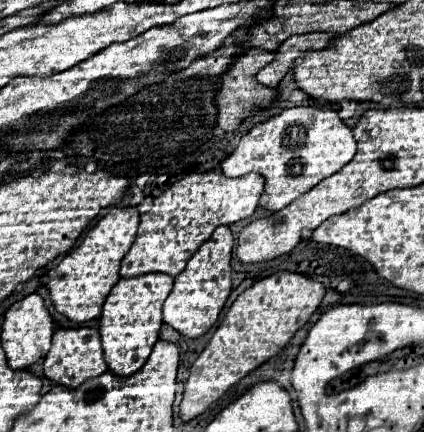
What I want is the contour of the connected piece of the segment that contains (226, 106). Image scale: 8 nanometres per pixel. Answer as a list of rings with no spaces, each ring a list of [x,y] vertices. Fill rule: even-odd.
[[[248,49],[240,57],[232,57],[232,65],[228,65],[224,77],[220,77],[220,89],[216,91],[216,121],[220,129],[234,131],[244,117],[252,115],[254,107],[266,107],[276,97],[276,89],[268,89],[256,81],[258,69],[262,69],[272,59],[274,55],[262,49]]]

